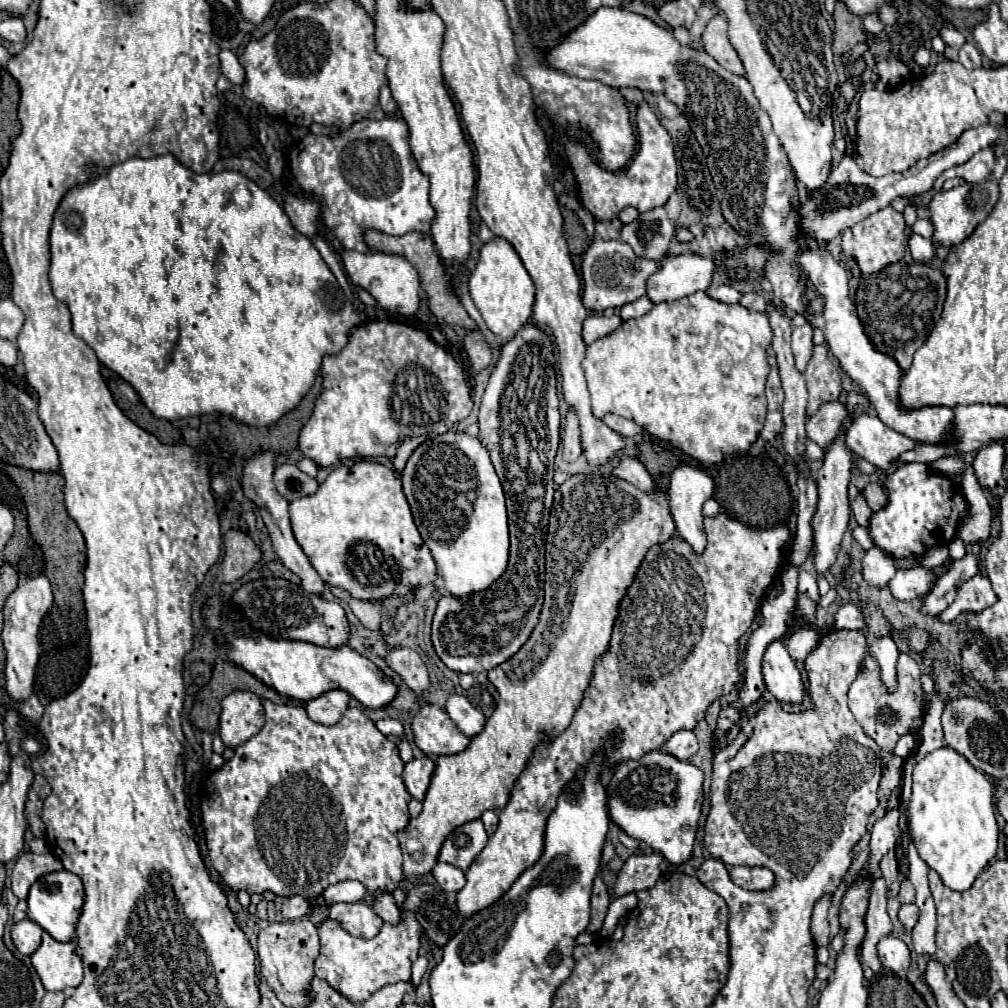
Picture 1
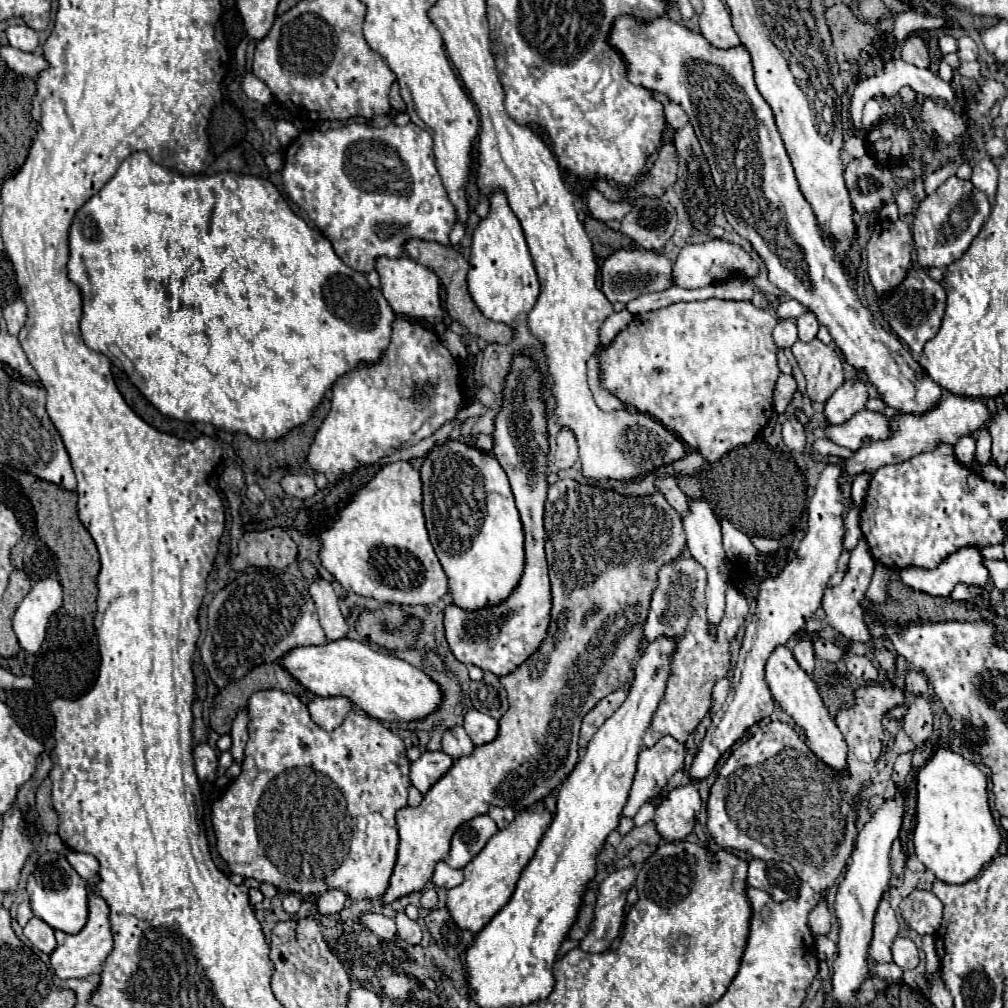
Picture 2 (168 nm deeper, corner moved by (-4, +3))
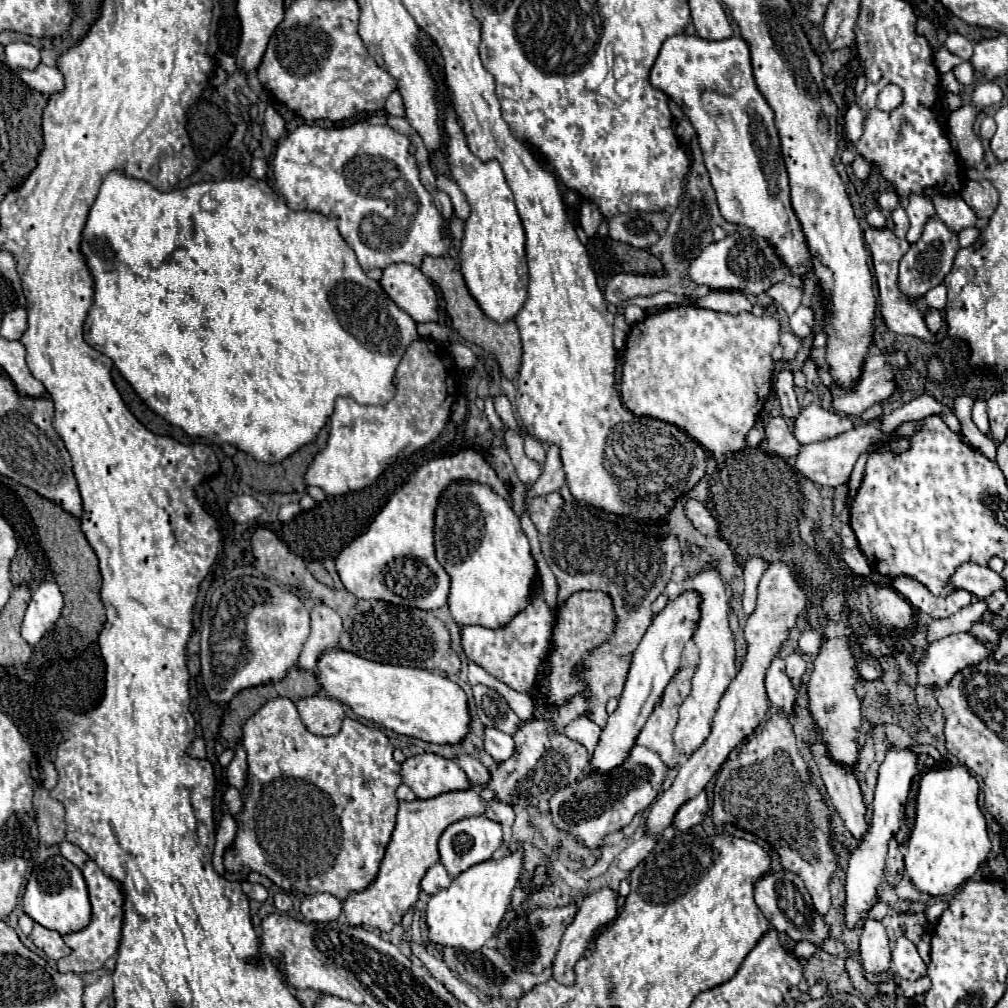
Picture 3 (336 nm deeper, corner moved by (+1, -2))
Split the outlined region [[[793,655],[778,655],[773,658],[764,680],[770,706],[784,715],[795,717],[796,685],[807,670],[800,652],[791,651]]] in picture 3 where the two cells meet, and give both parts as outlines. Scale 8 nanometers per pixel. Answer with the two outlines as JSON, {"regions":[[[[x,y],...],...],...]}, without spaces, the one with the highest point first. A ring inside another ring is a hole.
{"regions":[[[[791,651],[793,655],[785,655],[784,660],[786,661],[786,674],[792,682],[795,684],[799,684],[801,681],[802,675],[807,670],[805,661],[801,658],[800,652]]],[[[783,655],[773,658],[764,680],[770,706],[784,715],[795,717],[796,685],[786,674],[786,661]]]]}

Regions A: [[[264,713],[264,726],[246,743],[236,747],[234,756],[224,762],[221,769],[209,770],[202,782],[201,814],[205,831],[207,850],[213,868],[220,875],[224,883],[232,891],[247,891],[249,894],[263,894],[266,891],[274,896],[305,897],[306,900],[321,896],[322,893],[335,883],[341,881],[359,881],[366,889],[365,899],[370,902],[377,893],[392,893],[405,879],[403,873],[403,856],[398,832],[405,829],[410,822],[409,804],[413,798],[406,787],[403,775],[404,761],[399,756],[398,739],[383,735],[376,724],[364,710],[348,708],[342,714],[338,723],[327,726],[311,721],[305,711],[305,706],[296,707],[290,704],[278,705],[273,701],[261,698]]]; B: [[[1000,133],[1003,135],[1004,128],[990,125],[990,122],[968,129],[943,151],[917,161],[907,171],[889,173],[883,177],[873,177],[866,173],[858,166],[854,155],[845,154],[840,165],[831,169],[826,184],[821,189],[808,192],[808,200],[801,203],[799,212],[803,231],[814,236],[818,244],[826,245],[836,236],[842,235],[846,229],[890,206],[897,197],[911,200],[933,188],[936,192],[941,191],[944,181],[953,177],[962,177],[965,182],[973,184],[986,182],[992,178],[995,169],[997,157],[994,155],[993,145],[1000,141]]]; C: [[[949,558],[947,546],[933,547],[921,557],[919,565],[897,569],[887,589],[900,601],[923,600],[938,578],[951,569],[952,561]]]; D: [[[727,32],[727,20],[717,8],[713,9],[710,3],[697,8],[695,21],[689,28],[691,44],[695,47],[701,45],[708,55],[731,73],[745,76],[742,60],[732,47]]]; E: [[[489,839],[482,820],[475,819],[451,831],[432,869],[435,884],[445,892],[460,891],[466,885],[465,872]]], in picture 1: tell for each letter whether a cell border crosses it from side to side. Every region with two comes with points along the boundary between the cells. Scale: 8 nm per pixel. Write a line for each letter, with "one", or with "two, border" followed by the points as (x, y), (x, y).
A: one
B: two, border (992, 146), (986, 146), (964, 162), (944, 170), (934, 181), (933, 187)
C: two, border (948, 560), (942, 562), (937, 567), (920, 564)
D: two, border (718, 11), (707, 21), (700, 35), (700, 44)
E: two, border (437, 862), (448, 862), (464, 872)

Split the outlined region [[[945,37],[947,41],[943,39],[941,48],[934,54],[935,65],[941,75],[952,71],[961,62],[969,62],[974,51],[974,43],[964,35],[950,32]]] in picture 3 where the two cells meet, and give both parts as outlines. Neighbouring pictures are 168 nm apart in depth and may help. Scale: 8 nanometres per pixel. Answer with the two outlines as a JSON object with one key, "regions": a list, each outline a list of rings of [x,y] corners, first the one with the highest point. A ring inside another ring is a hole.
{"regions":[[[[956,32],[947,33],[945,37],[947,37],[947,41],[945,39],[942,41],[942,46],[945,46],[945,50],[961,57],[964,62],[969,62],[973,55],[974,43],[965,38],[964,35]]],[[[941,46],[941,48],[935,52],[934,60],[937,70],[939,70],[941,75],[952,71],[952,69],[960,65],[961,62],[964,62],[964,59],[961,59],[961,57],[954,55],[954,53],[950,51],[946,51],[945,46]]]]}

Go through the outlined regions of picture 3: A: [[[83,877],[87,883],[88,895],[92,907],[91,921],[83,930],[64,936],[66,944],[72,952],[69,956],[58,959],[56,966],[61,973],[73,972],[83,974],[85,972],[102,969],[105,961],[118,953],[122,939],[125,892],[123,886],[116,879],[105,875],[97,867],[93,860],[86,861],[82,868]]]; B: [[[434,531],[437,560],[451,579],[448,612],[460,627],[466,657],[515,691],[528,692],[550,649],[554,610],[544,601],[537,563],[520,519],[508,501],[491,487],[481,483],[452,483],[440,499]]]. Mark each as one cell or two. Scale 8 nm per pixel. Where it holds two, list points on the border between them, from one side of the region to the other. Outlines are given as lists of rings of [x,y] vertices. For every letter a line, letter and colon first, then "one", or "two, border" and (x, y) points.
A: one
B: two, border (538, 580), (533, 586), (531, 602), (503, 626), (493, 629), (471, 624), (460, 629)

